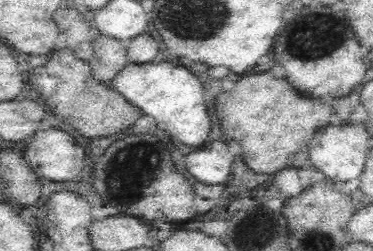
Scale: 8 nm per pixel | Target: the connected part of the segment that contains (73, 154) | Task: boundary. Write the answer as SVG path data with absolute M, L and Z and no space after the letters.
M60 128L36 131L24 148L31 169L44 180L74 180L84 168L82 146Z

